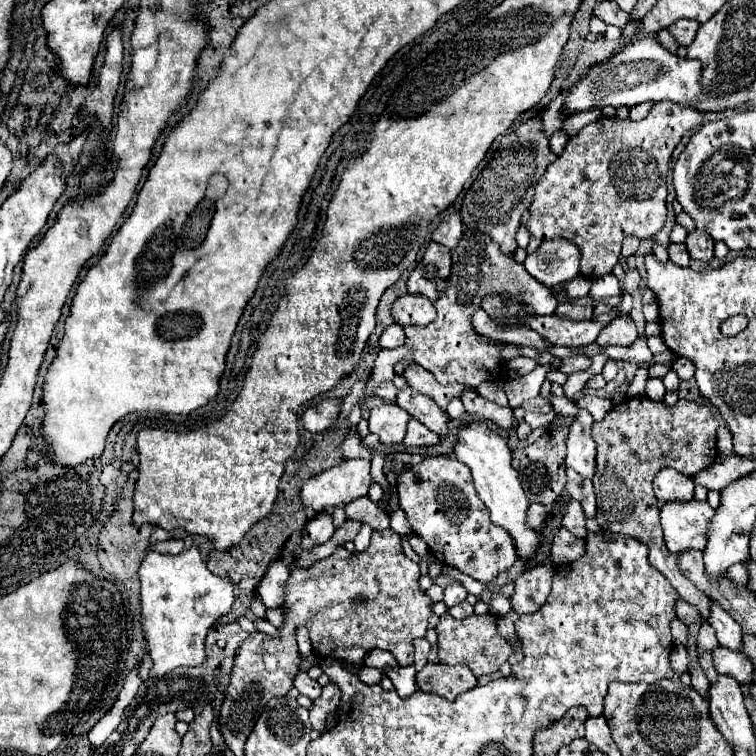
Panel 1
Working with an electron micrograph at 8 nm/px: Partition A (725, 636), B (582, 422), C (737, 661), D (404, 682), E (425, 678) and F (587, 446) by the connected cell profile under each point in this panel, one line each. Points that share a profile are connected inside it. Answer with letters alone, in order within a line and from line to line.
A
B F
C
D
E

